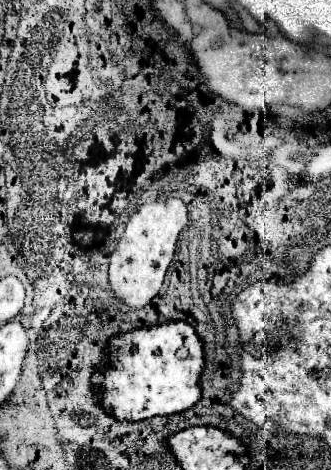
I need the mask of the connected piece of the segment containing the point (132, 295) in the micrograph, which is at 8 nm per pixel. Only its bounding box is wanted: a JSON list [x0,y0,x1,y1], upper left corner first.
[109,199,187,309]

